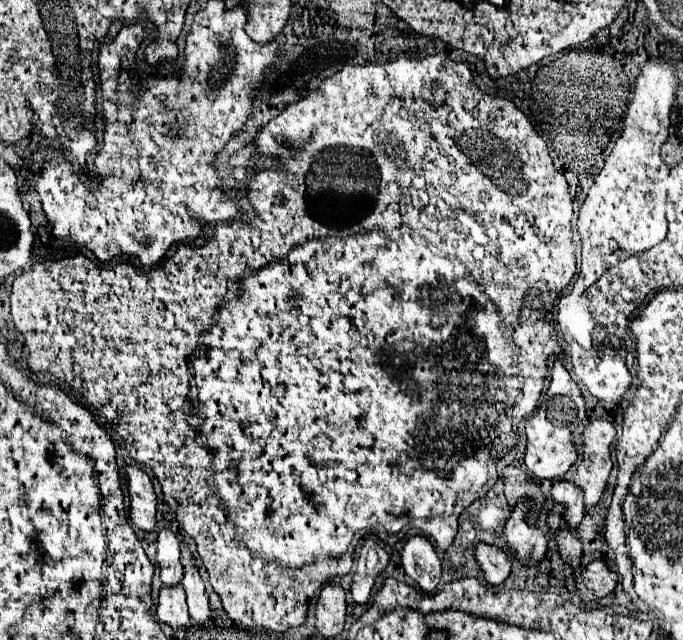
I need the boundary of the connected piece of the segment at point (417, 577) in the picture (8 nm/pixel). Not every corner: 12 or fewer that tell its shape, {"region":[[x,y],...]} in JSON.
{"region":[[413,535],[401,553],[405,573],[435,593],[441,561],[423,535]]}

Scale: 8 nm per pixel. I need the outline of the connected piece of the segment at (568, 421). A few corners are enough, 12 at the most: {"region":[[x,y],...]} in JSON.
{"region":[[557,359],[547,397],[525,425],[525,465],[559,479],[575,463],[585,417],[579,385]]}

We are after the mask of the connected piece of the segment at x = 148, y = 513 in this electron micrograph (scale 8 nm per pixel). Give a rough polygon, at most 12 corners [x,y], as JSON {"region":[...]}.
{"region":[[127,465],[131,521],[155,529],[155,491],[149,475]]}

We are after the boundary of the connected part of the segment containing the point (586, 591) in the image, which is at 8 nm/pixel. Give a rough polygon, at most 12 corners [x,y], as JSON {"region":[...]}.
{"region":[[605,559],[579,571],[577,593],[585,603],[611,595],[617,585]]}

